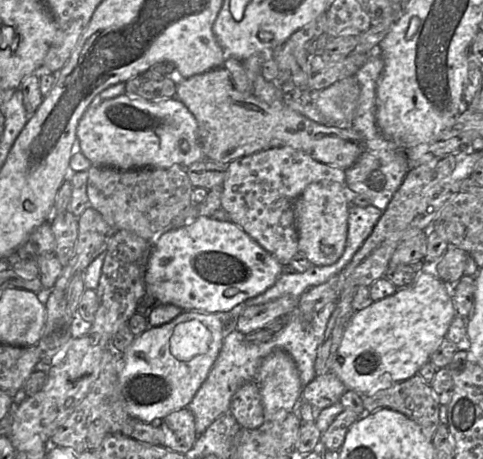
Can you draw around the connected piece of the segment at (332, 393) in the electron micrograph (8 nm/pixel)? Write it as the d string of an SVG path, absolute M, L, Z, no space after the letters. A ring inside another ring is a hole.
M332 371L316 376L302 390L302 397L312 406L321 411L340 402L347 390L344 383Z

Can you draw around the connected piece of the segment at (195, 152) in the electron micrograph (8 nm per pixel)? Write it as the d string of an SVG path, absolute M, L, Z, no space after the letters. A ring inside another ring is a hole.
M122 94L90 106L80 119L77 148L92 165L122 170L186 168L204 159L195 117L176 97L146 100Z

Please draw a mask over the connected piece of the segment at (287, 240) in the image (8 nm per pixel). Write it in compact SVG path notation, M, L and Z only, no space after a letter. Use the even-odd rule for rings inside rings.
M272 147L236 158L227 163L222 184L221 208L285 268L299 252L294 203L305 188L314 182L332 181L345 184L345 170L312 158L289 147Z

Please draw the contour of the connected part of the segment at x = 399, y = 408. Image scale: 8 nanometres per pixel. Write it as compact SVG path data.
M419 374L379 390L374 395L362 396L362 400L366 412L388 408L404 414L418 424L431 441L441 424L440 404L434 390Z

